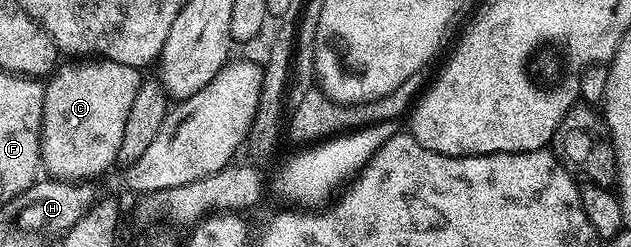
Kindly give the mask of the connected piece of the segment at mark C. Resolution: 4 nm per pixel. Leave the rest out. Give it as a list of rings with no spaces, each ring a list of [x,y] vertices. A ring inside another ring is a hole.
[[[80,59],[55,70],[44,99],[44,132],[40,159],[49,178],[87,182],[118,161],[126,115],[138,96],[141,70],[103,59]]]

